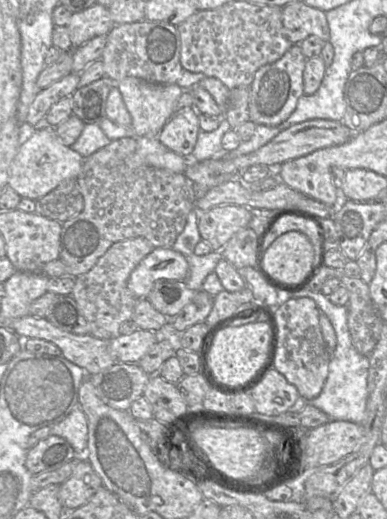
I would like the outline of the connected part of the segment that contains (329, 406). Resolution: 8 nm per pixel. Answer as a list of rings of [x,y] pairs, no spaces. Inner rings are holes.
[[[308,288],[288,293],[286,297],[309,297],[313,299],[320,311],[331,321],[337,338],[336,347],[332,352],[329,363],[329,373],[320,394],[312,400],[307,400],[299,395],[296,402],[288,409],[288,411],[299,413],[308,403],[311,403],[325,412],[331,420],[344,420],[363,424],[366,419],[366,404],[368,400],[367,380],[370,361],[368,356],[360,354],[352,344],[348,328],[347,305],[336,305],[330,301],[328,296],[322,294],[321,291],[313,292]]]

